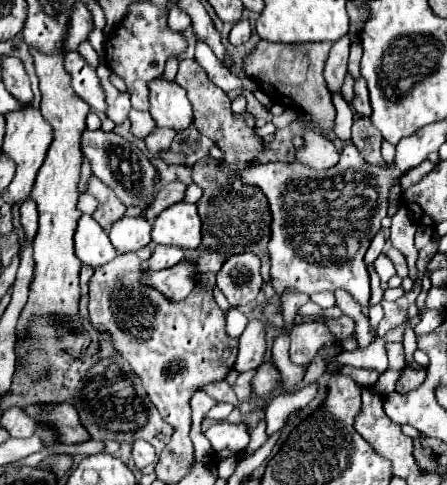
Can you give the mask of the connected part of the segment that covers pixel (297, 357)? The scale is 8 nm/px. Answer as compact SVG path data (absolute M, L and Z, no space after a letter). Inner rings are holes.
M304 323L304 325L294 325L290 331L289 356L296 365L305 366L312 361L312 357L318 353L318 349L334 341L330 331L324 325L318 323Z

